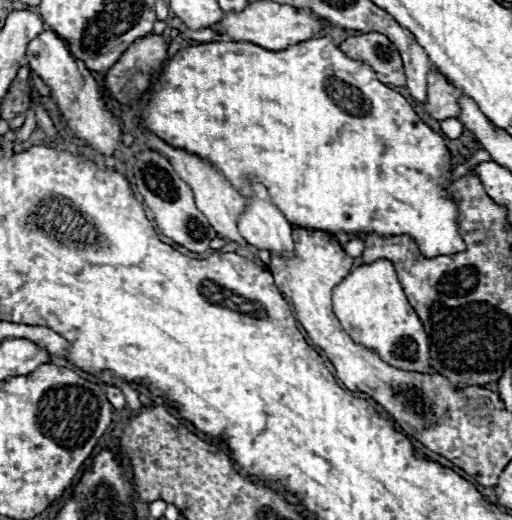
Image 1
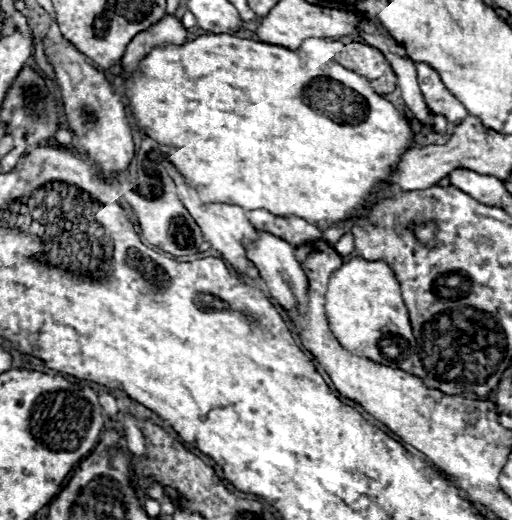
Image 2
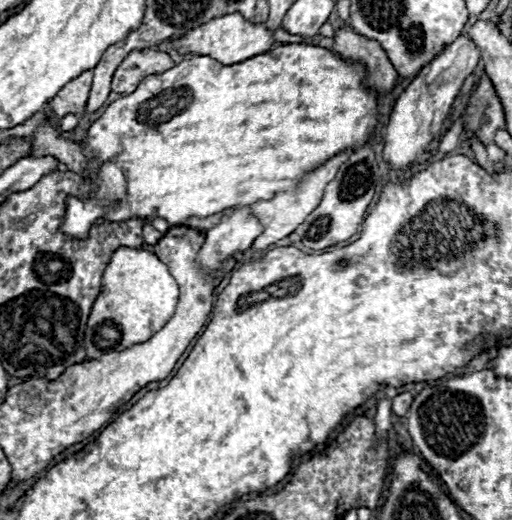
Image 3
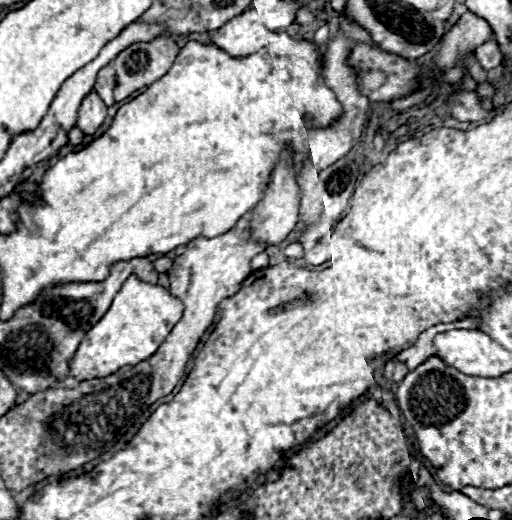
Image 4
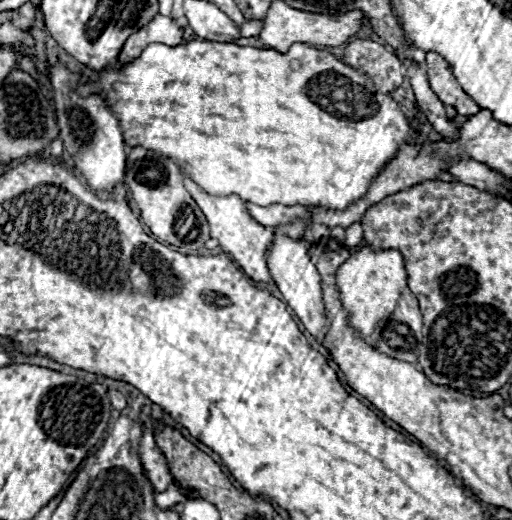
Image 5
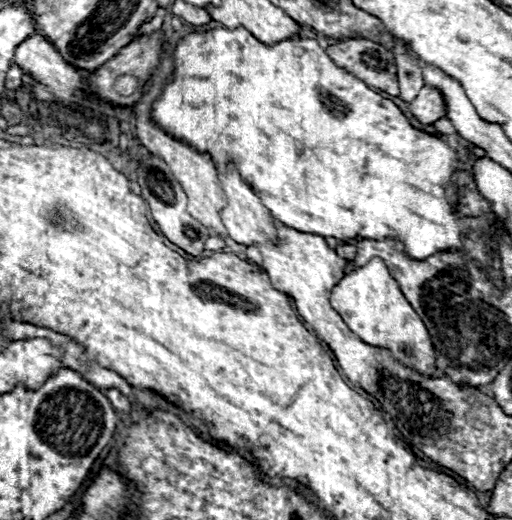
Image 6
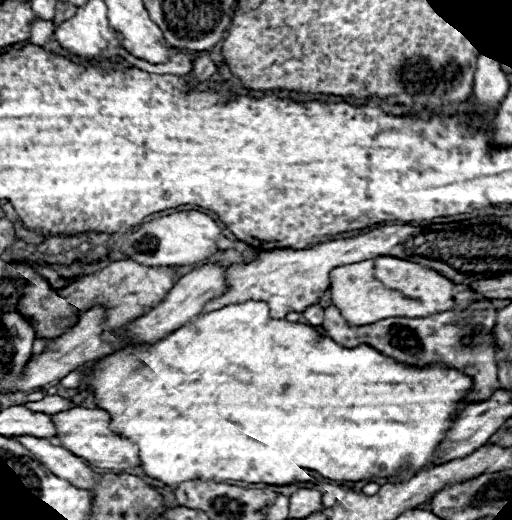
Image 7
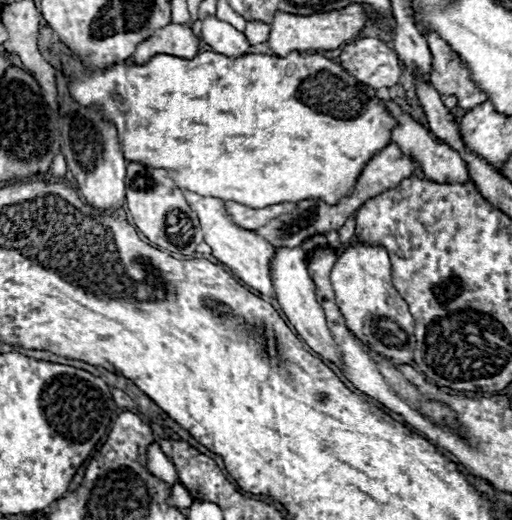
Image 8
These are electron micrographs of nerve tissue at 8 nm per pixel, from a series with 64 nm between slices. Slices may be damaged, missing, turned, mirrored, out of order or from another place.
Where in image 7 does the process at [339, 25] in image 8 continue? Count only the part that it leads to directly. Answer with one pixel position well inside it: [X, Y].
[83, 430]

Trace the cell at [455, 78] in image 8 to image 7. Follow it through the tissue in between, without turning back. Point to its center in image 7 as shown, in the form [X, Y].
[303, 501]

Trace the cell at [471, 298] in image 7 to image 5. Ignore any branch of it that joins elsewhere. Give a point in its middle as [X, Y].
[373, 289]

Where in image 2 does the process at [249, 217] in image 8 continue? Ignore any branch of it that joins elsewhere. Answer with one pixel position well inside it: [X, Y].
[294, 230]

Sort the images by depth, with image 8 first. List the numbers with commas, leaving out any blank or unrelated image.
8, 5, 2, 3, 1, 6, 4, 7

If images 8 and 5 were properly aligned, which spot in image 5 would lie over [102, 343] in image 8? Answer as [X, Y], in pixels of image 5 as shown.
[104, 349]

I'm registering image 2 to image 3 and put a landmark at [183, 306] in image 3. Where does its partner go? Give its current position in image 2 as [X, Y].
[319, 324]

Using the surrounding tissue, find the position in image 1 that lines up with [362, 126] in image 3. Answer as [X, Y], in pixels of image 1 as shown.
[146, 123]

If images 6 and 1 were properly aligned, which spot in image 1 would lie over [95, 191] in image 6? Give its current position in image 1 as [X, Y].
[95, 193]

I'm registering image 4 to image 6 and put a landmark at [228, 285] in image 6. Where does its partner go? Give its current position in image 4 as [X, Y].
[286, 292]

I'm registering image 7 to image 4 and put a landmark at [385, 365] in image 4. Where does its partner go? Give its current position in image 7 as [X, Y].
[213, 74]

